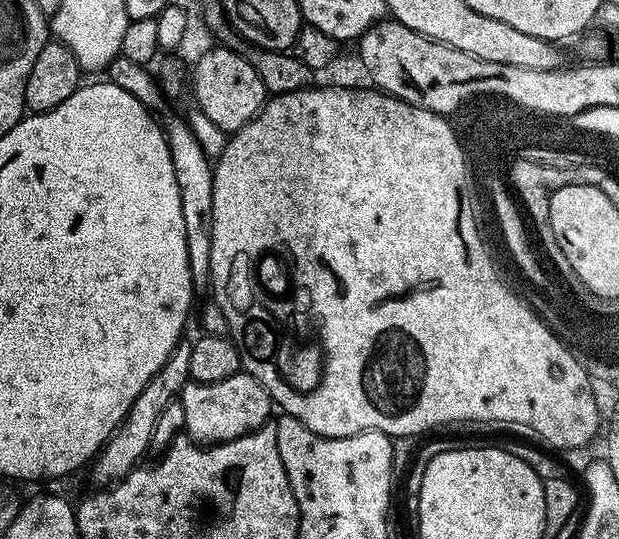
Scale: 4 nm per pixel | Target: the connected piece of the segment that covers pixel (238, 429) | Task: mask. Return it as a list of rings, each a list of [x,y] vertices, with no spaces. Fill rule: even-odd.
[[[246,373],[230,375],[212,383],[188,381],[179,392],[178,400],[185,409],[186,434],[200,445],[228,443],[248,435],[264,426],[272,418],[273,412],[270,393],[252,375]]]

